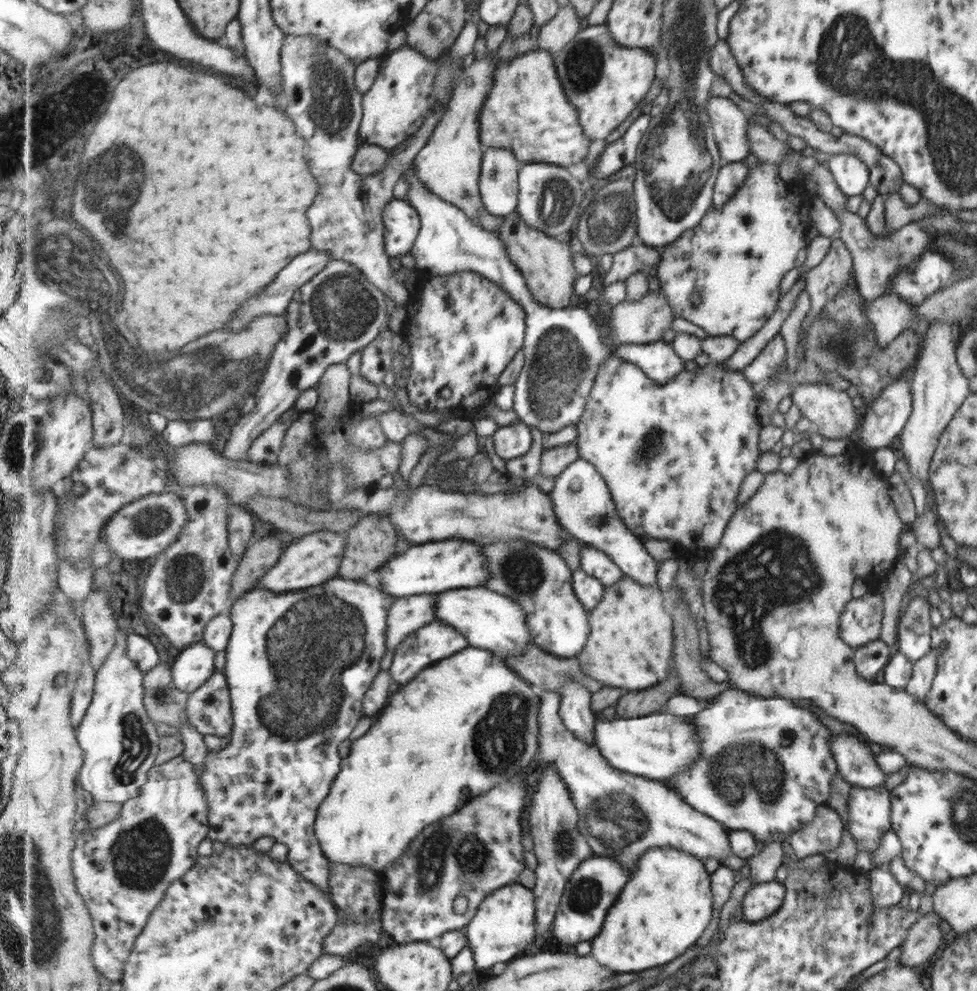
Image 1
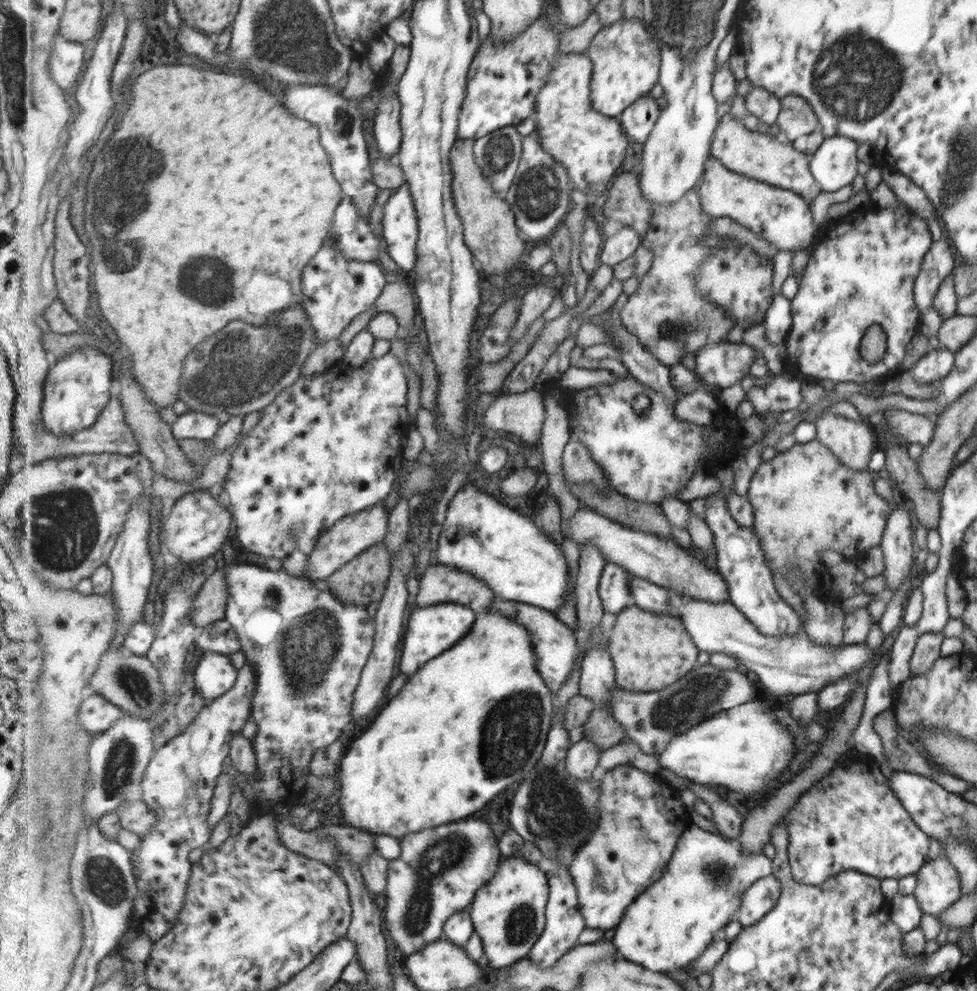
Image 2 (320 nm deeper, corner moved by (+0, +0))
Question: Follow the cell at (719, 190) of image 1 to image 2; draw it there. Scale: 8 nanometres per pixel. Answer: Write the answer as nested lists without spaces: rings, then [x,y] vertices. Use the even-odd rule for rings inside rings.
[[[712,158],[710,165],[704,169],[697,193],[702,209],[713,219],[732,218],[751,233],[763,237],[777,251],[807,249],[814,238],[816,226],[808,201],[790,190],[727,170],[716,158]]]

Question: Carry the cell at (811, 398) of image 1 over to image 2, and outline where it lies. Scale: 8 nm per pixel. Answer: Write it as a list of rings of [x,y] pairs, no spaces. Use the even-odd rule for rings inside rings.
[[[823,413],[814,426],[815,439],[840,462],[851,470],[865,471],[873,450],[873,438],[867,426],[833,413]]]

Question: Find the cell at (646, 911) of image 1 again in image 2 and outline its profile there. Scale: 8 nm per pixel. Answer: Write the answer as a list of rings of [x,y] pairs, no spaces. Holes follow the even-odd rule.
[[[689,823],[666,872],[658,881],[659,884],[651,885],[647,892],[643,892],[631,904],[631,910],[627,910],[623,922],[615,930],[613,944],[617,946],[618,953],[623,954],[627,960],[639,962],[648,970],[665,974],[673,970],[683,970],[705,951],[705,946],[713,940],[715,932],[731,922],[731,916],[739,909],[746,889],[756,880],[771,874],[770,858],[761,853],[744,855],[737,838],[723,840],[721,836],[715,836],[714,833]]]

